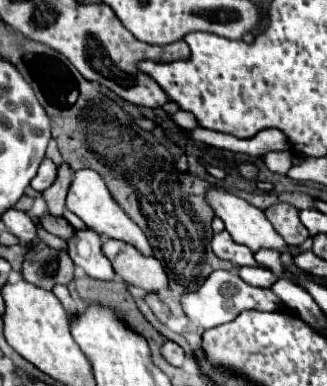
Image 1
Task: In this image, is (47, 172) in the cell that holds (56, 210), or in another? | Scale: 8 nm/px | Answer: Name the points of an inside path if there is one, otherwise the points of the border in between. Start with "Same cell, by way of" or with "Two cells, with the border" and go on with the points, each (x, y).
Two cells, with the border (42, 194), (47, 188), (50, 188), (53, 185), (53, 182), (57, 177), (58, 167)

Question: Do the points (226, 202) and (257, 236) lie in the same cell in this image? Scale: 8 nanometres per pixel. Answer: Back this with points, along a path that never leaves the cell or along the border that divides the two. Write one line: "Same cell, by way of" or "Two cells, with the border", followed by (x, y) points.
Same cell, by way of (240, 224)

